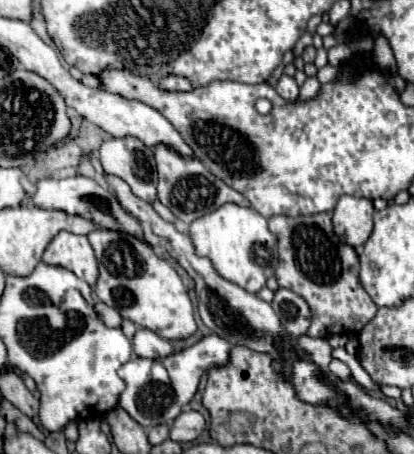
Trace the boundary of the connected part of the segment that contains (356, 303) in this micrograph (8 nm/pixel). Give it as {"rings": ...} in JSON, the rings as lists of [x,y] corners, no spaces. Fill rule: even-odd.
{"rings":[[[331,214],[313,216],[273,216],[269,230],[279,240],[279,286],[299,294],[311,308],[307,336],[329,338],[333,334],[357,334],[377,314],[377,304],[359,284],[357,252],[341,242],[331,226]]]}

